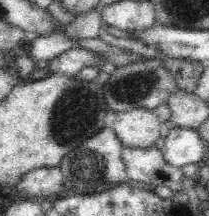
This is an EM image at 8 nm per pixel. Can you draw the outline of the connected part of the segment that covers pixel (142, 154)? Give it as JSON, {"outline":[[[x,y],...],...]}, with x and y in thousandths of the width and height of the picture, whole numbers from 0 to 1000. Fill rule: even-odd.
{"outline":[[[737,676],[713,685],[584,681],[584,727],[598,787],[608,787],[608,829],[622,829],[627,847],[809,866],[828,898],[880,884],[880,833],[900,819],[866,778],[828,769],[789,741],[770,690]]]}

